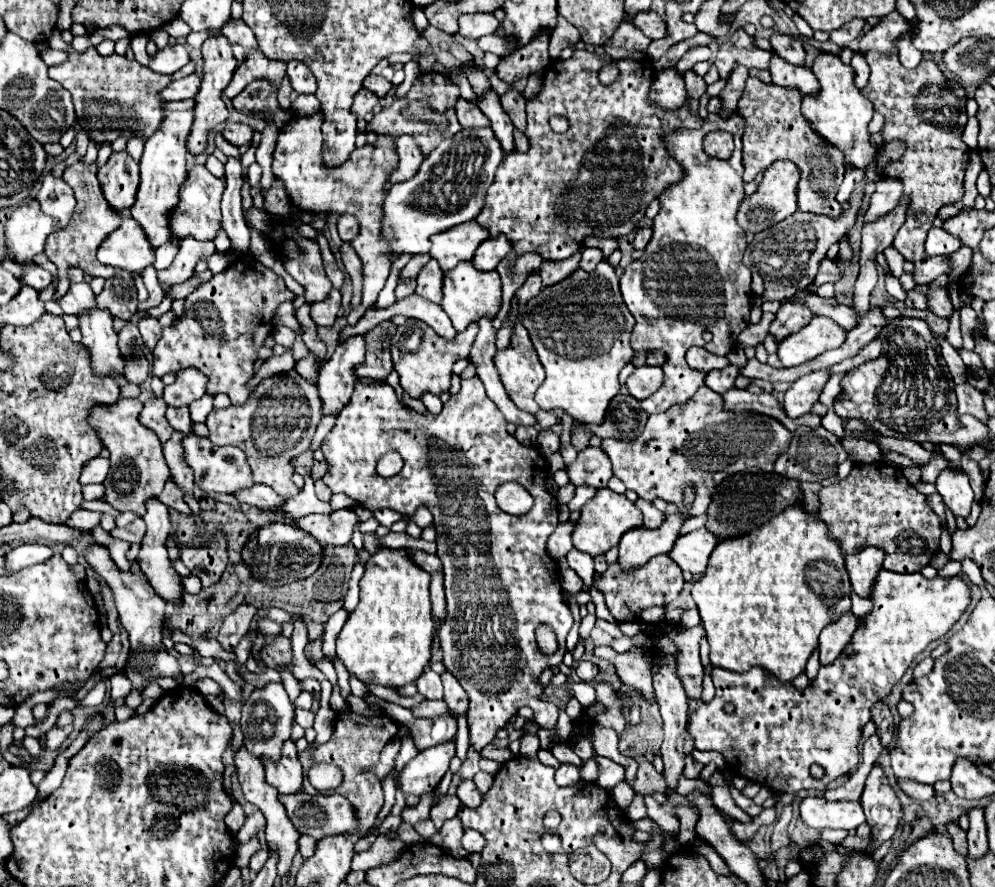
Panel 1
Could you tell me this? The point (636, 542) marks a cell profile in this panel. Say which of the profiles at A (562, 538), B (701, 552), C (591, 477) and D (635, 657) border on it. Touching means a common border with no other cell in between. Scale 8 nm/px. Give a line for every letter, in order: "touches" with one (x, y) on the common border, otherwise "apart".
A: apart
B: touches (672, 545)
C: apart
D: apart

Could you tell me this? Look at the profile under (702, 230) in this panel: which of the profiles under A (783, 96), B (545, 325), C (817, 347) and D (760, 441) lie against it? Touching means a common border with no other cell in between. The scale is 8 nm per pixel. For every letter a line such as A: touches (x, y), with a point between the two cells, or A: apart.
A: touches (742, 146)
B: touches (629, 311)
C: apart
D: touches (678, 404)

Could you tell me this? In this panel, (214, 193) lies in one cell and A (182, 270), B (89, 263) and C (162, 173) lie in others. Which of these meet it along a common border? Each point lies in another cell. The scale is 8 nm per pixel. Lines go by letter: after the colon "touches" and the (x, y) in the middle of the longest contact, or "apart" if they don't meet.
A: touches (197, 239)
B: apart
C: touches (175, 208)

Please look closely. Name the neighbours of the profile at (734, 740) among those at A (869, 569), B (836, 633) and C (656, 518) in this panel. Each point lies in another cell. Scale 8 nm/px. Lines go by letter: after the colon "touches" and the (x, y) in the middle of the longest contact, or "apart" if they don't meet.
A: touches (875, 582)
B: touches (845, 647)
C: apart

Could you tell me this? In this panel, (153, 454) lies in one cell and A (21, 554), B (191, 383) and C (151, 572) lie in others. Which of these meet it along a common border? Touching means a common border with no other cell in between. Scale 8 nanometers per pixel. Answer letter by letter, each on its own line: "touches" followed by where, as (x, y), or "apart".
A: apart
B: apart
C: touches (145, 506)

